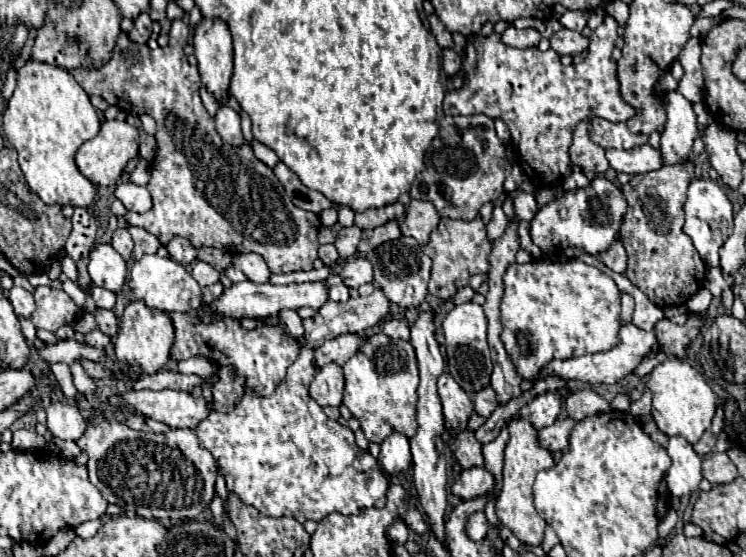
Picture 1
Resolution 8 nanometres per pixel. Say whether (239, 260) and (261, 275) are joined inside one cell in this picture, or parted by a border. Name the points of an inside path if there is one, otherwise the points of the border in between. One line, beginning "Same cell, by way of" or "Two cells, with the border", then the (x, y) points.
Same cell, by way of (254, 269)

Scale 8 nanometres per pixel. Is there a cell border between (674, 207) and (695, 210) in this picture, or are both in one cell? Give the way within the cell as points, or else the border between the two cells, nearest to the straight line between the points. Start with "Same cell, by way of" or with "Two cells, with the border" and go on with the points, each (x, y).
Two cells, with the border (695, 178), (687, 190), (683, 230), (690, 237), (694, 247), (698, 250), (700, 257), (707, 263), (708, 267)

